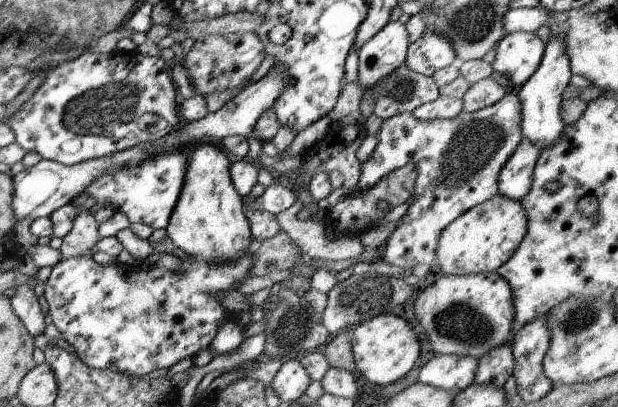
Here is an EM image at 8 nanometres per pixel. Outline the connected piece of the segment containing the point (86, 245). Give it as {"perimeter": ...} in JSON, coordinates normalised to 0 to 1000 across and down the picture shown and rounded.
{"perimeter":[[[126,506],[126,526],[120,538],[115,563],[100,582],[95,622],[102,639],[141,629],[154,617],[152,602],[160,592],[159,550],[149,526]]]}

